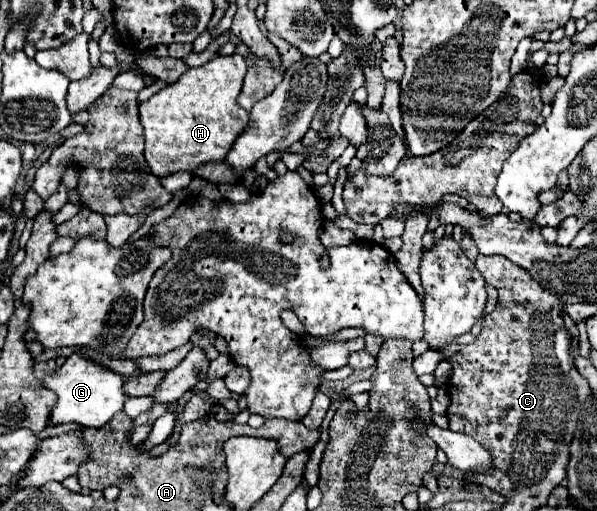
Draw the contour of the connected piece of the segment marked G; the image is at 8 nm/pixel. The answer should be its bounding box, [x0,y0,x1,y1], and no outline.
[41,355,125,427]

